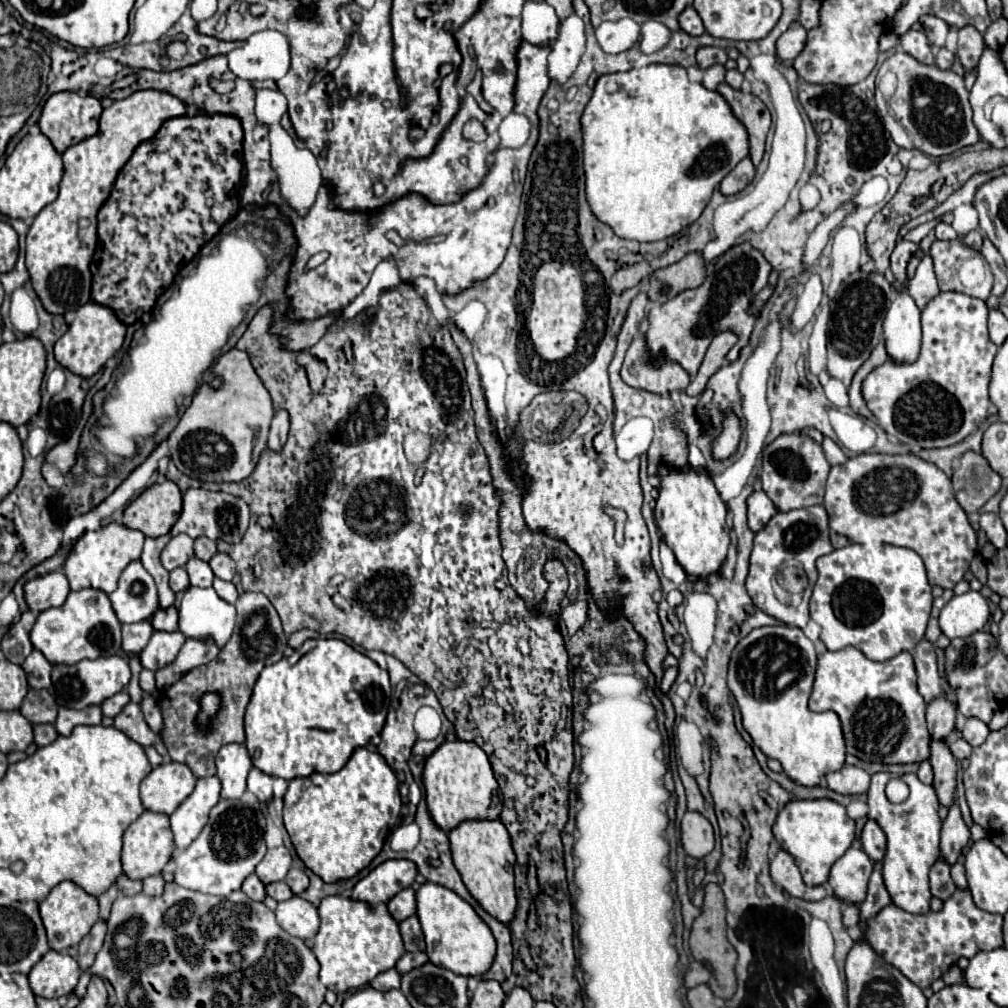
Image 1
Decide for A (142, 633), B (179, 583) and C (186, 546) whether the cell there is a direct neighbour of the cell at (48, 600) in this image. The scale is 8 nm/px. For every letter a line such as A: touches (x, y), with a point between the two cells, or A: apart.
A: apart
B: apart
C: apart

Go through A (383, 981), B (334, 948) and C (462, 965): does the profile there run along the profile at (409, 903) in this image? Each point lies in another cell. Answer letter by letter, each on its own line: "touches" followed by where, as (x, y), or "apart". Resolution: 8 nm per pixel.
A: apart
B: touches (391, 914)
C: touches (415, 901)

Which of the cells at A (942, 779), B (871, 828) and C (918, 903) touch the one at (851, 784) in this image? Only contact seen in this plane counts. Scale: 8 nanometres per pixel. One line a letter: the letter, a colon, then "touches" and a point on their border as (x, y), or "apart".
A: apart
B: apart
C: touches (869, 784)

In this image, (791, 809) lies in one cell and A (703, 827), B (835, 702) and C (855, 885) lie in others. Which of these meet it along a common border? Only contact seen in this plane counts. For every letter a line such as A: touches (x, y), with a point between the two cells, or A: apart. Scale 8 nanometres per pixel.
A: apart
B: apart
C: touches (835, 862)

